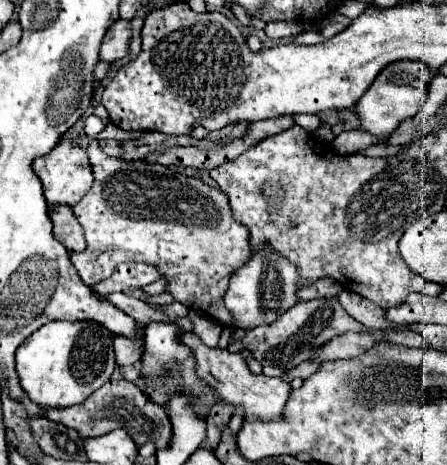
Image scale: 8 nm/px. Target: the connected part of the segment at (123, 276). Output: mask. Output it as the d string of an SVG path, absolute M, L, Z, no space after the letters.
M124 262L120 264L114 274L94 286L98 294L110 294L110 292L122 292L128 286L142 288L146 284L152 284L160 278L160 270L156 270L152 264L146 262Z

